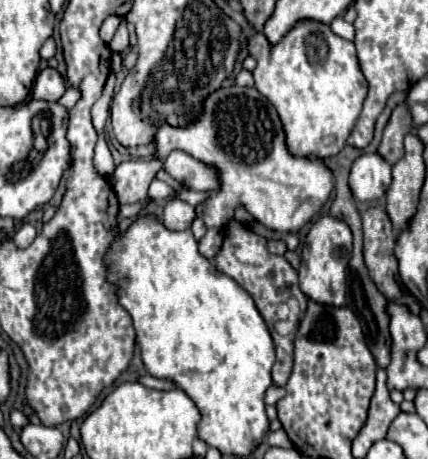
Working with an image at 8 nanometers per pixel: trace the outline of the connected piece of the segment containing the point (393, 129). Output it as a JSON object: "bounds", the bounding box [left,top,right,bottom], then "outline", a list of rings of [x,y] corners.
{"bounds":[378,103,412,165],"outline":[[[400,103],[394,107],[390,121],[384,127],[384,135],[378,147],[378,153],[390,163],[394,165],[398,159],[402,159],[404,155],[404,137],[408,135],[408,131],[412,131],[412,115],[406,107],[406,103]]]}

